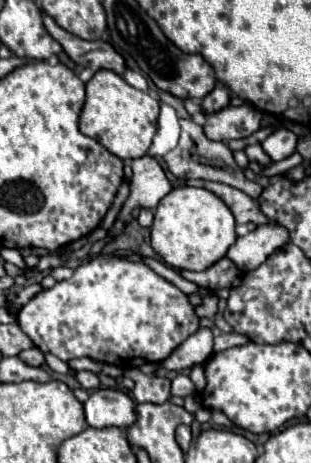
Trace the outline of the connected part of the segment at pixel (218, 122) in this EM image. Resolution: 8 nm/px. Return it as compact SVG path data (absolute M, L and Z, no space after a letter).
M243 104L239 108L227 106L219 112L205 112L205 136L209 140L225 140L225 138L247 138L253 134L263 120L263 112Z

